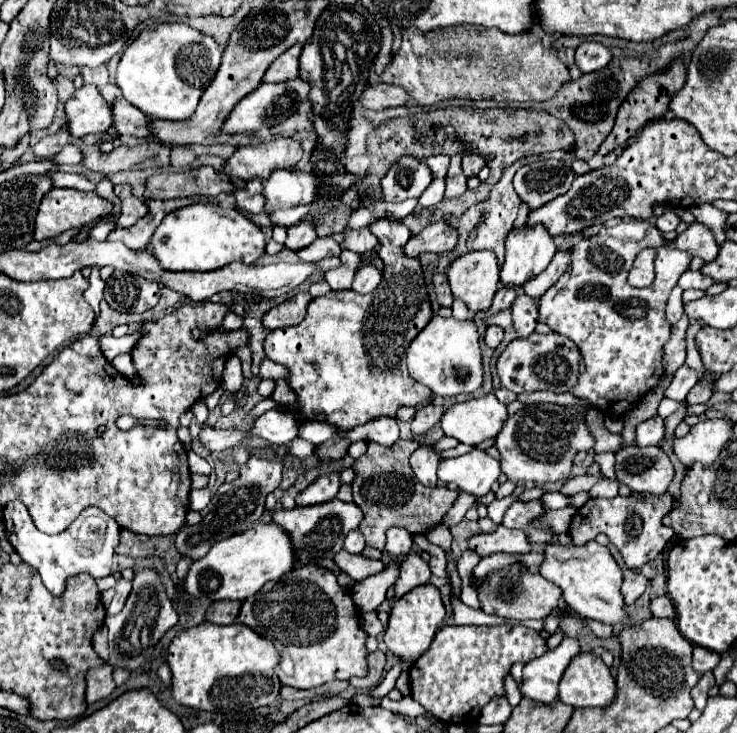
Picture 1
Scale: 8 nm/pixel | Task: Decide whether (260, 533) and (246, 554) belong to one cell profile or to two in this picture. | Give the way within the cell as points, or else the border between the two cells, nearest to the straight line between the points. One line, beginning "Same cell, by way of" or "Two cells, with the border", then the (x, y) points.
Same cell, by way of (253, 544)

